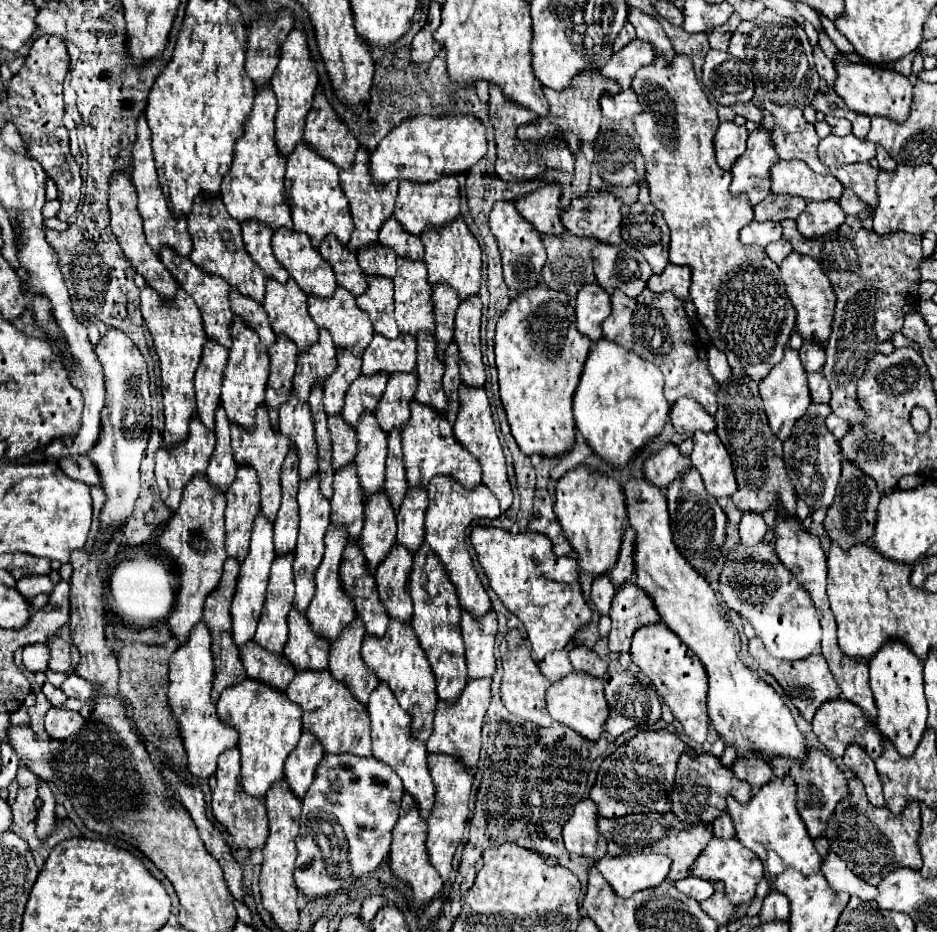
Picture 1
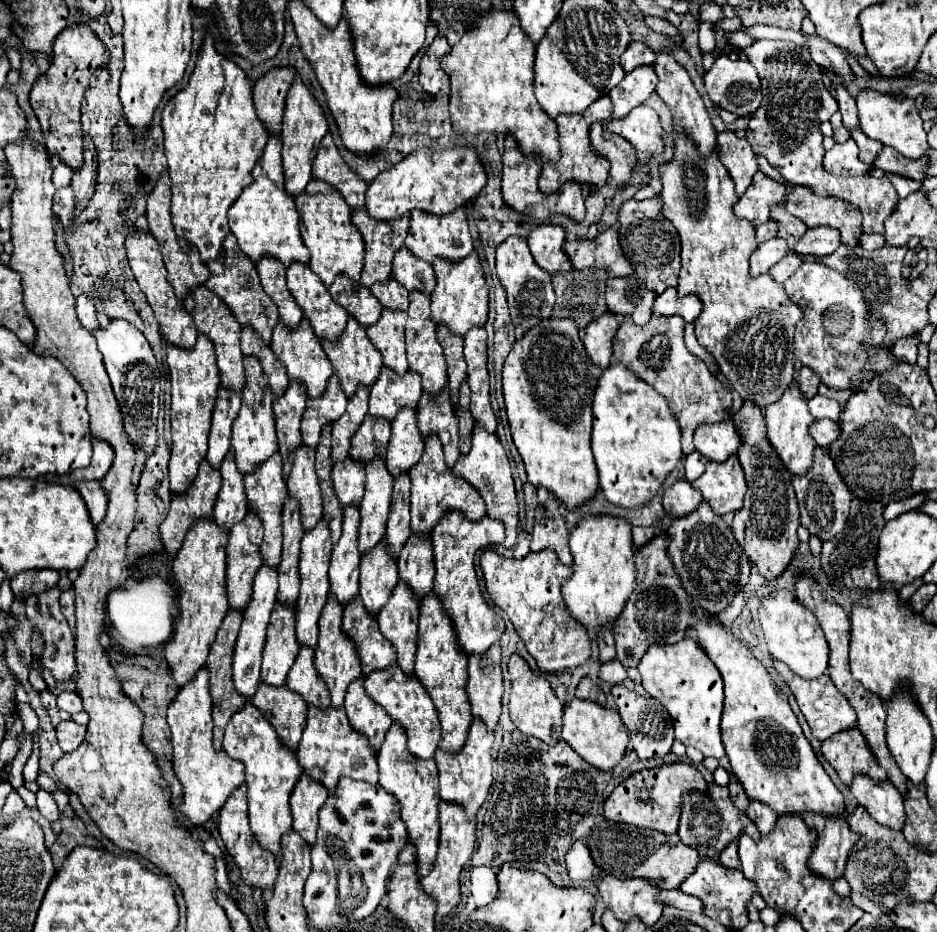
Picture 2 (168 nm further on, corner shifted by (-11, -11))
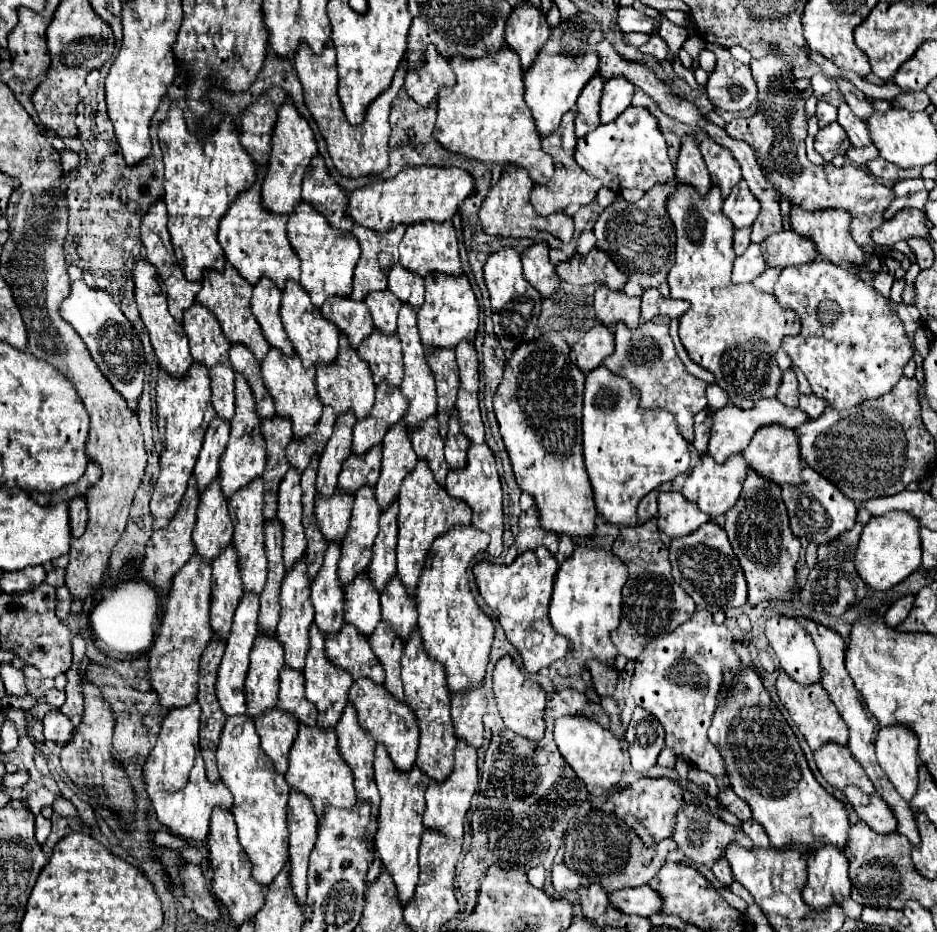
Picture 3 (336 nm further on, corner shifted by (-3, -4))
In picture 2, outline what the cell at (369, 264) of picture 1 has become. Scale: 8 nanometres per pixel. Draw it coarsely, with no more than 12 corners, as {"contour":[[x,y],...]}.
{"contour":[[395,279],[373,285],[385,309],[407,311],[409,293]]}

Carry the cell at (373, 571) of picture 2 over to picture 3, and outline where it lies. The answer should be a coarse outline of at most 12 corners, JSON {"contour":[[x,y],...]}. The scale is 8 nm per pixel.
{"contour":[[367,574],[345,590],[345,622],[371,636],[381,620]]}

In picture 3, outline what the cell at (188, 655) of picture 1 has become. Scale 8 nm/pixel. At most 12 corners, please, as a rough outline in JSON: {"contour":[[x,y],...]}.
{"contour":[[199,702],[171,708],[145,766],[157,820],[205,840],[231,790],[209,782]]}

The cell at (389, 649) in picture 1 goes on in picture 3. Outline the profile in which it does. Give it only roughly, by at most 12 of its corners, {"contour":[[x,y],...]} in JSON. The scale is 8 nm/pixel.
{"contour":[[353,682],[349,700],[399,770],[415,766],[419,728],[411,706]]}

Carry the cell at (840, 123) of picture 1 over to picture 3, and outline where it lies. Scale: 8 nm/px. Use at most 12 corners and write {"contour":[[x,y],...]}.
{"contour":[[827,102],[817,104],[819,128],[837,120],[837,108]]}

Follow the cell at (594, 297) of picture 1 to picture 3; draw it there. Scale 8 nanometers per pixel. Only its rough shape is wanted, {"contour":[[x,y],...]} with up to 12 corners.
{"contour":[[595,324],[573,346],[583,372],[613,352],[613,332]]}

